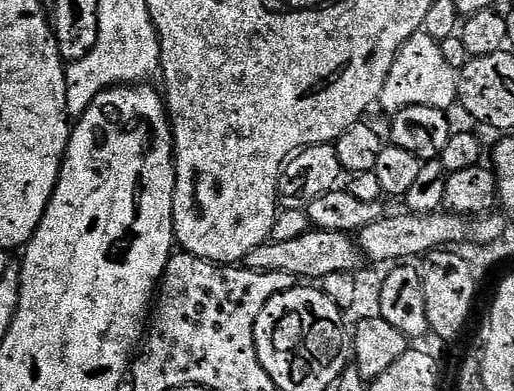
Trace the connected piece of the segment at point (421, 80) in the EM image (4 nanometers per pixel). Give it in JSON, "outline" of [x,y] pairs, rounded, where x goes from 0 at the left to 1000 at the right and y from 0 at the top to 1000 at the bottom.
{"outline":[[[827,82],[804,87],[778,123],[770,153],[763,164],[763,184],[755,184],[755,205],[747,205],[747,225],[739,235],[733,269],[745,271],[759,297],[774,292],[790,276],[848,276],[870,286],[881,284],[891,261],[891,192],[879,161],[868,151],[862,110],[848,105]]]}

